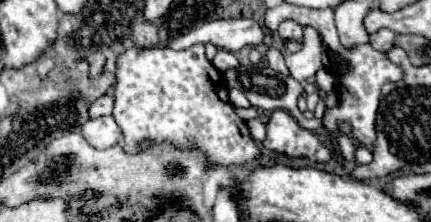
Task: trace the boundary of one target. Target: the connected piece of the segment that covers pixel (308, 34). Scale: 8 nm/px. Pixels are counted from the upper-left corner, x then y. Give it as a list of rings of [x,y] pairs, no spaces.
[[[313,26],[303,28],[303,48],[295,54],[287,54],[285,62],[287,62],[289,74],[299,82],[313,76],[323,66],[321,64],[321,36],[317,34],[317,30],[313,30]]]

